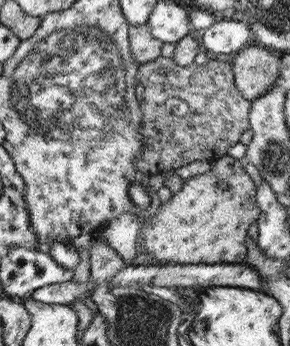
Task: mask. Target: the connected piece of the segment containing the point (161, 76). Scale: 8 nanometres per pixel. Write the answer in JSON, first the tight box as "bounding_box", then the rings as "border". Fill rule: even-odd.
{"bounding_box":[134,56,251,174],"border":[[[159,56],[138,67],[138,99],[142,123],[142,148],[140,158],[134,162],[134,168],[139,172],[150,174],[166,173],[180,168],[196,160],[216,162],[226,156],[230,145],[238,142],[240,133],[249,128],[248,112],[251,101],[246,100],[233,83],[231,64],[210,59],[205,64],[197,65],[192,62],[188,66],[178,66],[170,57]]]}

